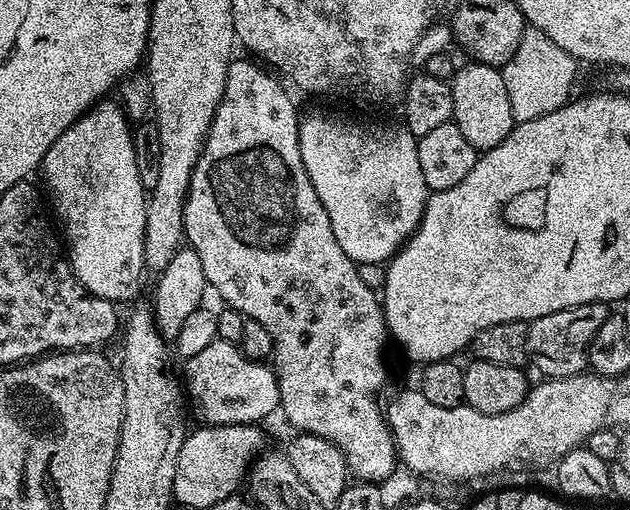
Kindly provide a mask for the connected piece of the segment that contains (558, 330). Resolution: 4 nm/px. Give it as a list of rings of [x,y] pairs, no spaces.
[[[585,304],[572,306],[568,310],[556,310],[556,314],[544,314],[544,318],[529,321],[526,330],[526,359],[546,378],[576,376],[588,368],[588,353],[592,338],[600,326],[612,314],[605,304]]]

